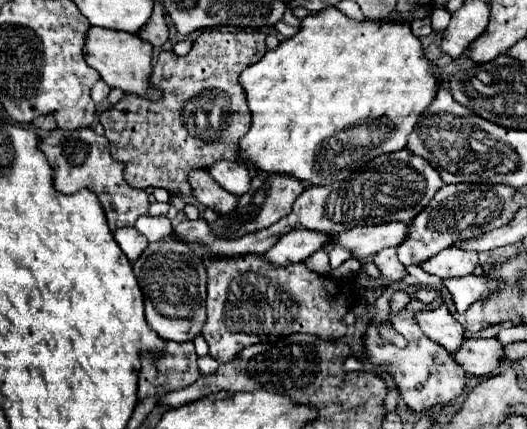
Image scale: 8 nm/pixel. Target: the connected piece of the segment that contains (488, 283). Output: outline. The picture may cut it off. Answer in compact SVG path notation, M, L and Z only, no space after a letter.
M473 274L463 278L445 278L443 286L449 290L457 312L465 312L469 304L497 290L497 282L483 276L473 276Z

